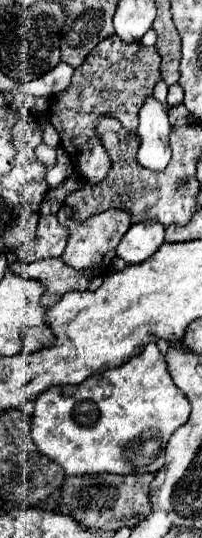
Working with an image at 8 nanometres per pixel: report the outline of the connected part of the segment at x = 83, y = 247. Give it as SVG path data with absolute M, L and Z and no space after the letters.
M62 206L56 214L58 222L62 226L68 226L68 244L66 244L66 250L62 252L60 260L66 262L68 266L76 268L76 270L86 270L86 268L100 268L100 270L108 270L112 266L112 260L116 258L116 246L120 242L120 238L126 234L126 230L130 228L132 220L130 220L130 214L124 212L124 210L106 210L102 214L94 214L94 218L88 218L86 222L82 224L76 224L72 220L72 210Z

